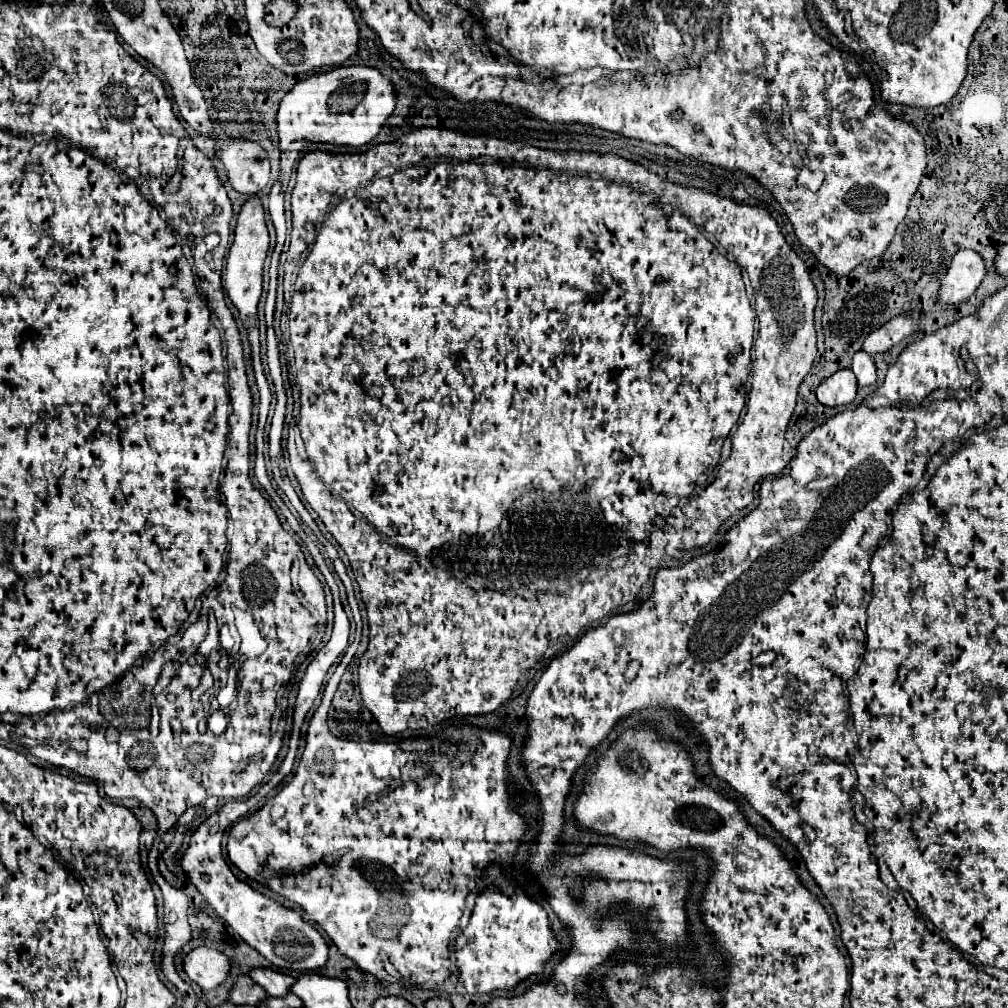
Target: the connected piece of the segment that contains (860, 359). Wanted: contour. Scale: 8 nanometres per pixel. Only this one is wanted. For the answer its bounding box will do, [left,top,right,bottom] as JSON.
[852,350,876,386]

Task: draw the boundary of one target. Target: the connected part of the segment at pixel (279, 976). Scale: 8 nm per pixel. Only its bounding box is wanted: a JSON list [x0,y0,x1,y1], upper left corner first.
[250,968,296,998]

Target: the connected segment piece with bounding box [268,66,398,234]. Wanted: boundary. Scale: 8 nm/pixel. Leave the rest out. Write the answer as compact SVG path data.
M340 66L336 70L320 72L300 80L280 102L278 110L278 136L280 136L280 180L274 183L269 193L268 210L274 222L276 234L286 234L284 222L284 193L282 184L290 180L294 162L298 160L298 140L328 142L360 148L370 142L388 116L394 112L398 94L394 84L372 66Z

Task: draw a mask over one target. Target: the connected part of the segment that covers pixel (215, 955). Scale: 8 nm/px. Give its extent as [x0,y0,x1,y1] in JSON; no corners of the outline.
[184,946,232,990]

